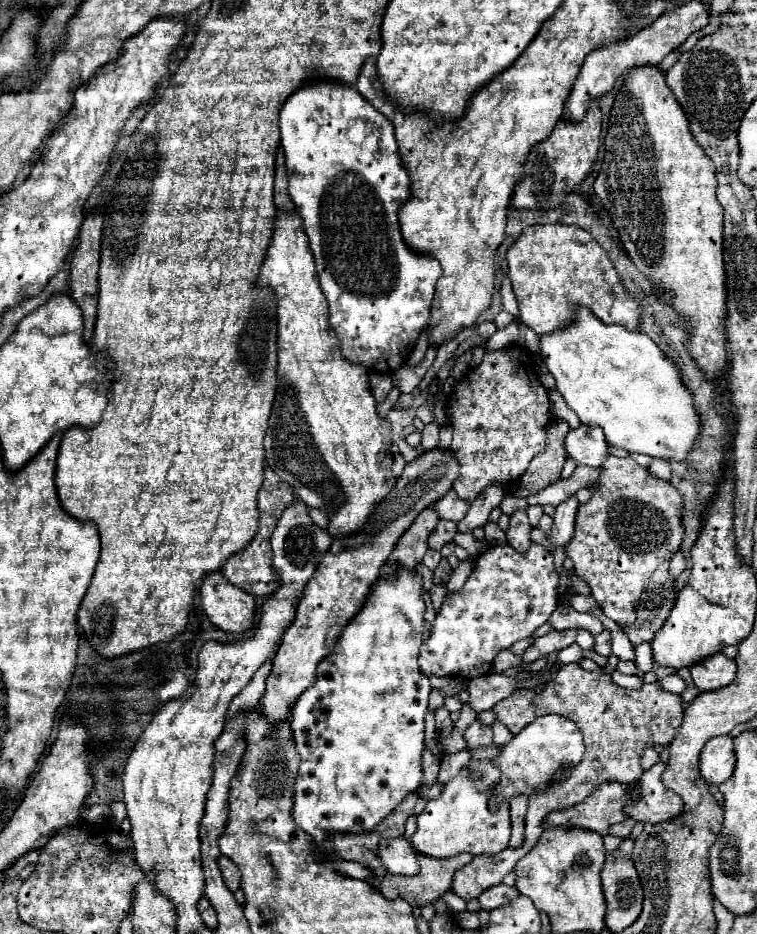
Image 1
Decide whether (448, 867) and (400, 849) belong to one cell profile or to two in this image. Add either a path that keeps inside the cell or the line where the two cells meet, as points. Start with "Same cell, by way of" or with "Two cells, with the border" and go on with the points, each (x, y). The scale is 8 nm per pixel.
Two cells, with the border (388, 872), (393, 873), (393, 875), (402, 876), (418, 875), (418, 872), (420, 871), (418, 854)

